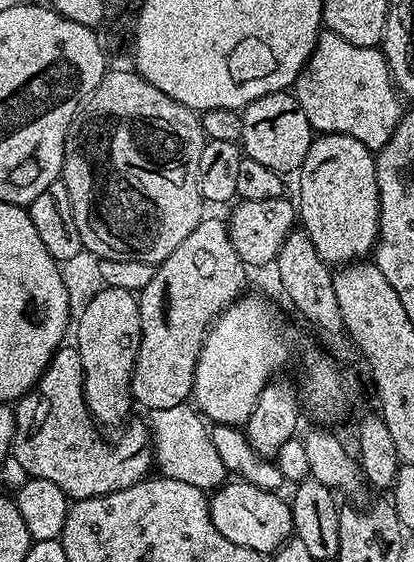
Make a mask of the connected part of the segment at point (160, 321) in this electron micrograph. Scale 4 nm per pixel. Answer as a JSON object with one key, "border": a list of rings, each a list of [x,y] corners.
{"border":[[[211,215],[204,216],[203,220],[197,223],[197,227],[193,227],[193,231],[189,231],[189,235],[181,239],[173,255],[159,262],[153,279],[149,279],[149,287],[137,293],[143,338],[135,370],[131,376],[131,396],[138,404],[140,401],[144,405],[144,410],[177,407],[191,397],[203,338],[215,322],[215,318],[239,300],[241,294],[248,288],[247,273],[249,273],[248,266],[243,264],[237,251],[233,251],[226,220],[218,221]]]}

